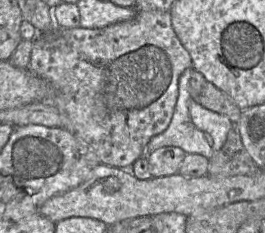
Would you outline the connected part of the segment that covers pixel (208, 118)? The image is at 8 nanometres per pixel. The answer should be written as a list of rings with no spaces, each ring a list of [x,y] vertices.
[[[190,67],[181,74],[178,82],[178,99],[172,120],[162,133],[149,141],[146,146],[146,155],[142,157],[147,157],[149,153],[161,147],[175,146],[183,149],[186,154],[200,154],[210,159],[225,144],[232,122],[227,116],[211,111],[194,101],[189,92],[189,82],[193,72],[194,68]]]

